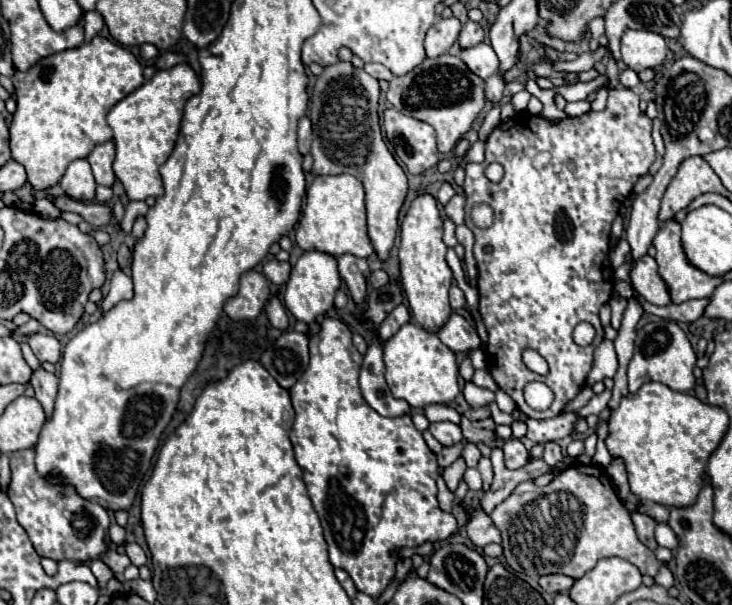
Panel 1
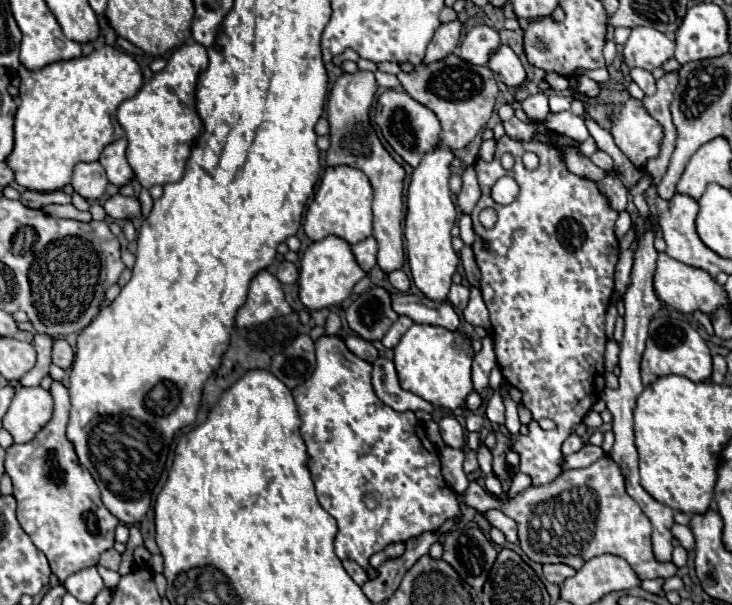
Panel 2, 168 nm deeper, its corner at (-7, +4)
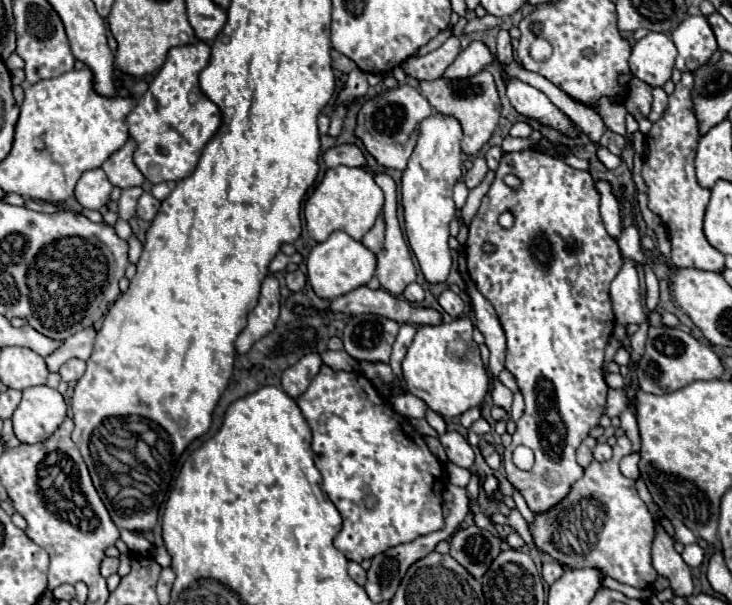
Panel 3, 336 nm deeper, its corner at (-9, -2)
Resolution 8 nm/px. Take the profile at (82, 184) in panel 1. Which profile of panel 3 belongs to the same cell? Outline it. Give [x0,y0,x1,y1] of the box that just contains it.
[75,169,111,209]

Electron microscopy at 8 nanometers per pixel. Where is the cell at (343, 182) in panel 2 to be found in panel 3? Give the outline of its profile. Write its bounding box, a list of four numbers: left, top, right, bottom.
[305,167,383,241]

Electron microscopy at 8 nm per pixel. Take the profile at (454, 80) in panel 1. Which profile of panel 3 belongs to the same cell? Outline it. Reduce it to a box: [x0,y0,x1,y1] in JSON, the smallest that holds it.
[419,69,501,155]

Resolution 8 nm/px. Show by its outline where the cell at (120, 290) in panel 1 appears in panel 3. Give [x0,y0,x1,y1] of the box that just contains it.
[127,235,143,263]

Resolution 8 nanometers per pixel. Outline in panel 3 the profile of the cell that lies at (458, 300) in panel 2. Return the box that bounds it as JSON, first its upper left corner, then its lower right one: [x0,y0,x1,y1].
[439,289,465,317]

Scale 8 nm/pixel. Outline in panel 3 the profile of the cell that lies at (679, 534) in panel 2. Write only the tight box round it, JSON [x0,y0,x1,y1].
[681,545,705,567]

